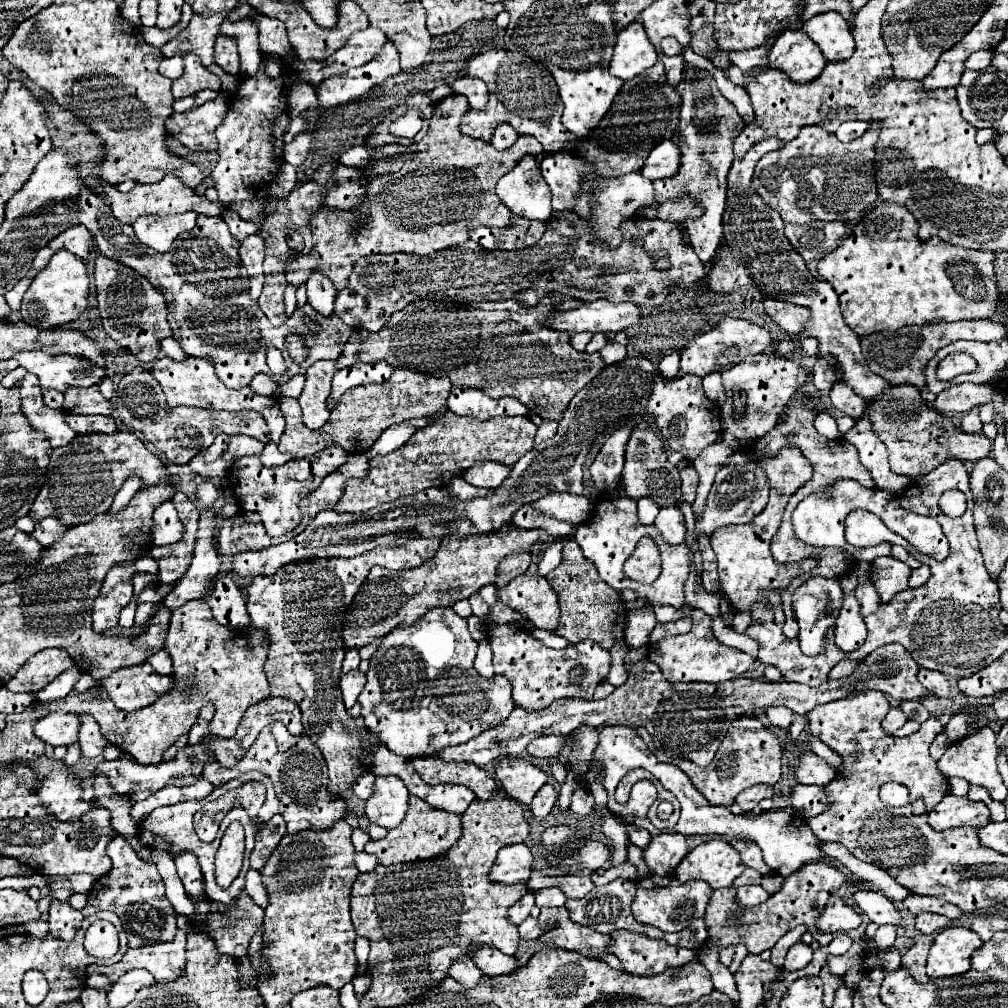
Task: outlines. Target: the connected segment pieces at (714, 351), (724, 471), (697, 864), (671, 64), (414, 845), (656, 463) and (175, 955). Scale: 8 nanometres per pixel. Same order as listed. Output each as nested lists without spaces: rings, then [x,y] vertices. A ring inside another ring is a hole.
[[[723,318],[713,330],[707,334],[701,334],[697,340],[689,342],[681,350],[681,374],[693,372],[695,376],[707,376],[711,372],[725,372],[737,362],[741,362],[749,354],[761,354],[771,348],[771,334],[747,320],[737,320],[737,318]]]
[[[749,462],[745,466],[723,466],[715,476],[703,514],[695,520],[695,534],[711,536],[721,526],[751,522],[753,516],[765,508],[767,496],[769,496],[769,482],[765,478],[765,472],[755,462]]]
[[[713,838],[695,846],[675,868],[679,882],[705,880],[713,890],[733,886],[733,880],[745,870],[733,846],[721,838]]]
[[[659,52],[659,60],[665,64],[665,74],[669,84],[679,84],[679,80],[683,78],[683,52],[675,54],[675,56],[665,56],[663,52]]]
[[[417,796],[409,798],[409,810],[403,818],[403,822],[389,830],[389,834],[381,840],[369,840],[365,844],[365,852],[371,852],[377,856],[379,864],[383,866],[391,866],[391,864],[399,864],[399,862],[415,862],[415,860],[427,860],[439,854],[447,854],[451,850],[453,844],[457,844],[457,840],[463,834],[463,826],[461,826],[461,816],[459,814],[447,814],[441,810],[433,810],[433,806],[429,806],[427,802],[423,802]]]
[[[639,424],[631,432],[631,438],[627,442],[627,452],[625,452],[623,484],[625,484],[625,494],[629,498],[633,498],[633,500],[651,498],[659,508],[679,506],[679,502],[683,498],[677,466],[667,460],[667,454],[663,450],[661,440],[653,434],[651,428],[647,428],[647,424]]]
[[[177,930],[177,938],[169,944],[151,944],[135,950],[129,948],[117,964],[113,966],[89,964],[85,972],[105,974],[111,982],[115,982],[119,976],[123,976],[129,970],[145,968],[153,974],[155,982],[159,984],[173,982],[181,978],[185,972],[185,938],[187,934],[183,930]]]

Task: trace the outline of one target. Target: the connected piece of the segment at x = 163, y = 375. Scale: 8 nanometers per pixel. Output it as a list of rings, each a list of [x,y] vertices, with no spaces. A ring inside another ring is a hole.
[[[163,356],[159,360],[153,362],[151,368],[153,378],[161,384],[165,396],[167,396],[167,406],[195,406],[195,408],[209,408],[209,410],[257,410],[269,428],[269,436],[273,442],[279,442],[283,428],[285,428],[285,418],[279,410],[277,398],[261,398],[259,394],[253,394],[249,388],[241,388],[241,390],[231,390],[227,388],[217,376],[215,370],[211,366],[211,362],[203,360],[203,358],[187,358],[183,362],[177,362],[169,356]]]

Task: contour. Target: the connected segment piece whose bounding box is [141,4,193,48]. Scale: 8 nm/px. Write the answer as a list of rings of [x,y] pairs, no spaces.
[[[183,4],[183,16],[181,16],[181,20],[179,20],[173,28],[167,28],[167,30],[159,30],[159,28],[141,28],[145,42],[151,44],[151,46],[155,46],[155,48],[161,48],[165,42],[169,42],[171,38],[175,38],[175,36],[189,24],[191,14],[193,14],[191,6],[189,6],[189,4]]]

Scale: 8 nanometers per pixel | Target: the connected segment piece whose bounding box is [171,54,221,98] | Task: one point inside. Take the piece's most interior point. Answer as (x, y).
(196, 77)

